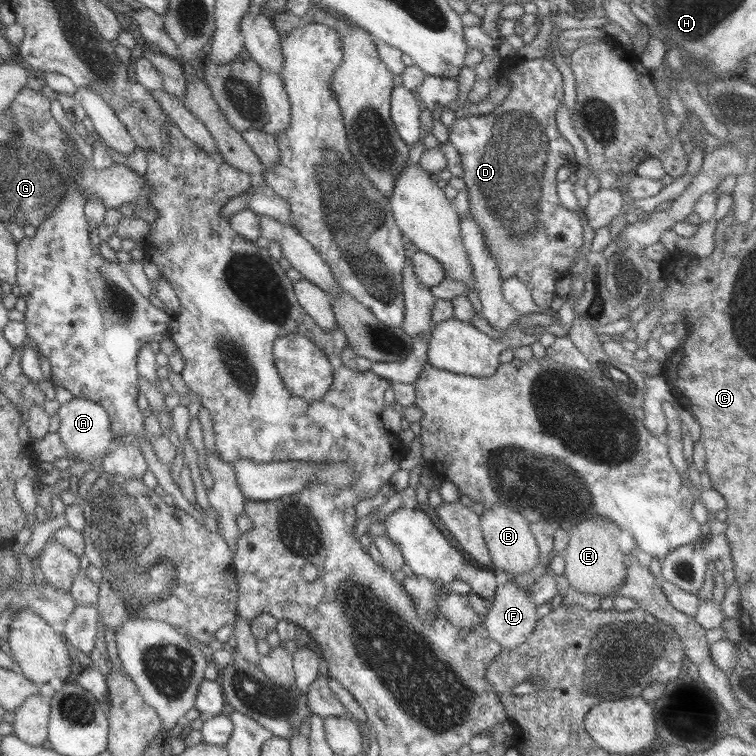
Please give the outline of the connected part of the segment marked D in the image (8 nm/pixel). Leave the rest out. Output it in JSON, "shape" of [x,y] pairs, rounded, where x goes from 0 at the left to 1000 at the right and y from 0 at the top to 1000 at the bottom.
{"shape":[[[679,74],[660,82],[659,101],[672,111],[671,126],[644,151],[602,155],[593,169],[591,188],[604,198],[612,225],[614,250],[619,259],[619,283],[639,312],[647,339],[657,349],[665,369],[684,368],[700,382],[708,405],[725,407],[734,393],[734,373],[751,365],[753,349],[767,328],[770,300],[763,280],[739,272],[734,257],[734,229],[738,222],[755,218],[758,196],[738,176],[734,146],[745,136],[745,108],[731,81],[720,75],[698,82]]]}

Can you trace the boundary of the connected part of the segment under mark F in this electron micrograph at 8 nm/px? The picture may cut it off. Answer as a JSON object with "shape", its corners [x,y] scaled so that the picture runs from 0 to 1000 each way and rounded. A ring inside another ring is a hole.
{"shape":[[[675,763],[668,772],[656,775],[646,810],[638,817],[638,828],[642,829],[646,843],[652,845],[663,858],[679,858],[689,853],[689,849],[694,848],[705,835],[710,820],[708,804],[709,799],[700,790],[697,778],[684,775]]]}

